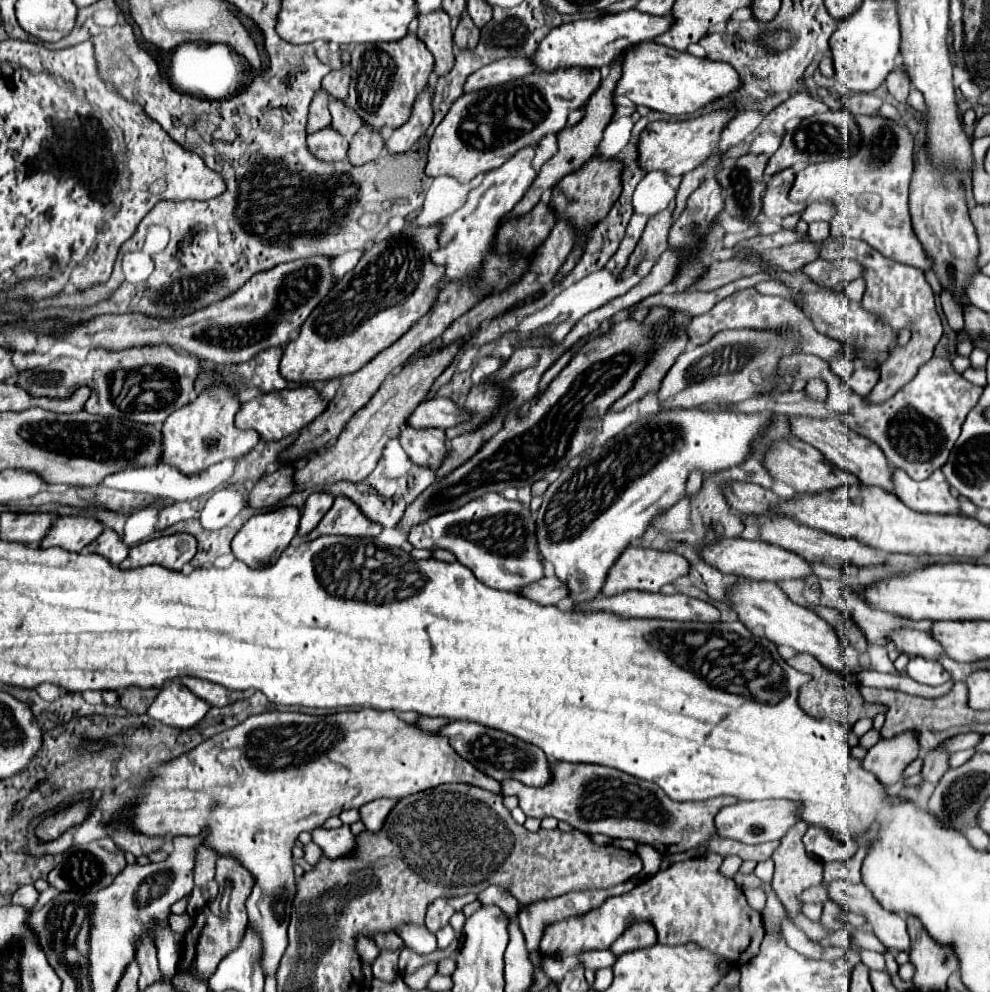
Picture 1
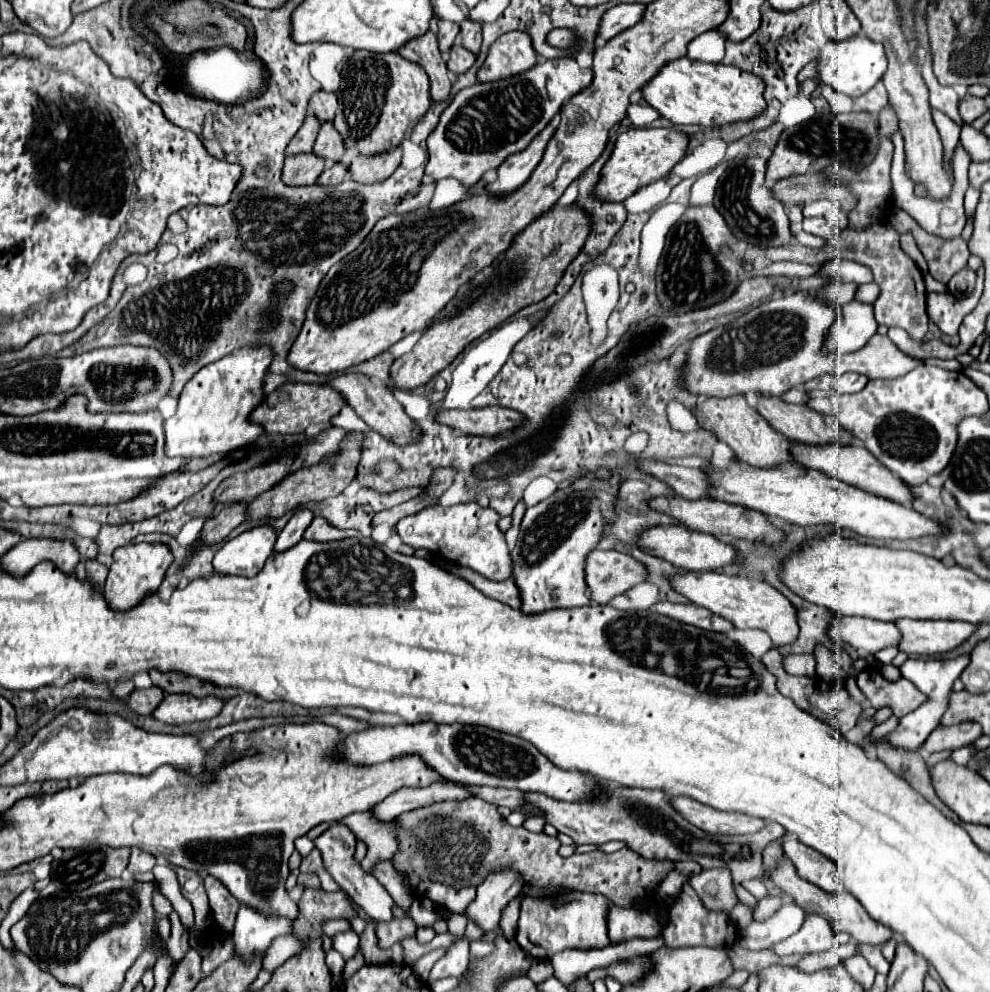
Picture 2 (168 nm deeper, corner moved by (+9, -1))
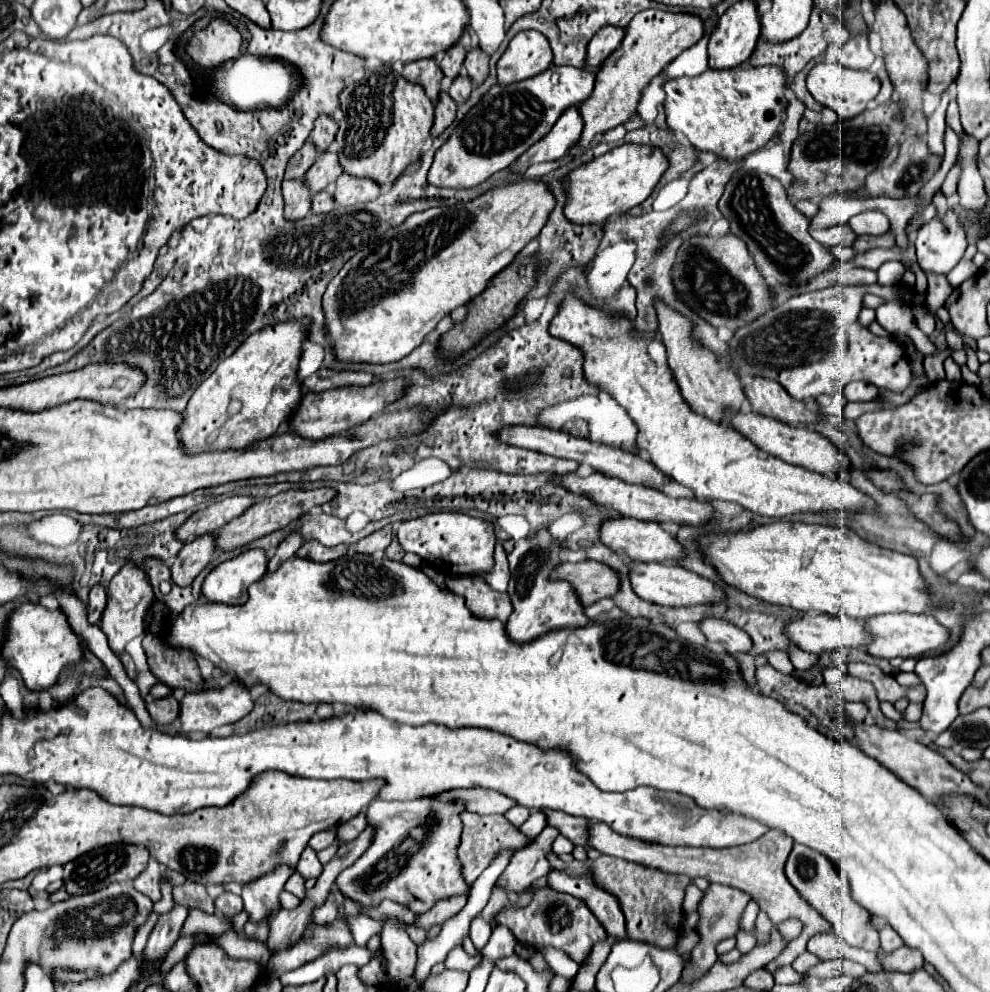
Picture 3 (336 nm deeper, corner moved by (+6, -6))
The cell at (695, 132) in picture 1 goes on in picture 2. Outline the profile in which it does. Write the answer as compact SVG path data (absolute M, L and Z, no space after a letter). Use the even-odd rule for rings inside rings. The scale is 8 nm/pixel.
M627 129L615 141L615 149L601 171L601 183L597 185L597 195L607 201L623 201L641 187L665 179L675 163L687 155L689 135L675 129Z

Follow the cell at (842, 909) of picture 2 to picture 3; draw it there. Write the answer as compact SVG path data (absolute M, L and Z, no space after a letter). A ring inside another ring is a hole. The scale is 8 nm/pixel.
M600 822L590 826L590 842L588 842L590 848L596 848L602 854L608 854L608 856L624 858L624 860L630 860L630 862L636 862L636 864L642 864L642 866L648 866L648 868L668 872L668 874L686 874L692 880L694 878L706 878L712 884L716 882L716 884L726 884L726 886L744 890L746 894L750 894L758 902L760 910L764 910L768 914L772 924L780 924L788 918L802 920L804 922L802 934L786 946L788 950L784 950L774 962L770 962L766 966L766 970L770 974L774 974L780 966L792 964L792 960L806 950L806 944L814 934L832 932L830 924L820 914L816 914L816 910L810 904L806 904L804 898L800 898L796 888L792 888L792 884L784 876L784 864L786 864L786 858L792 850L792 844L794 844L794 840L790 836L784 836L784 832L768 830L760 840L756 840L752 844L736 846L736 848L724 848L724 850L666 848L666 846L660 846L660 844L648 844L648 842L642 842L642 840L620 836L620 834L612 832L612 828L608 828L606 824L600 824Z

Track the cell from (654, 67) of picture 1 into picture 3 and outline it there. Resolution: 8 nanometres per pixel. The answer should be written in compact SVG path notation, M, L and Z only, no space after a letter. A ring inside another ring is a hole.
M736 66L732 70L706 70L696 78L666 80L668 128L686 134L688 142L700 152L710 152L718 160L740 162L778 134L782 112L788 106L786 84L788 76L780 66Z

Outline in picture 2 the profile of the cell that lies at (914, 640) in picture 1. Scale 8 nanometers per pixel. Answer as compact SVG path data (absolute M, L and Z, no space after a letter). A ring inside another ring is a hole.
M835 617L829 629L829 637L835 643L845 641L855 649L863 649L871 655L887 647L899 647L901 643L901 631L895 623L867 617Z

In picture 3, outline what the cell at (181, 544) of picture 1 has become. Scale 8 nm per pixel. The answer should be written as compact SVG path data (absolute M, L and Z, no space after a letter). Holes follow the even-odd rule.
M126 564L114 576L114 580L108 584L108 604L106 604L106 608L102 612L102 620L100 620L100 628L106 634L108 644L114 654L124 652L126 644L132 638L144 634L146 614L152 604L154 604L154 592L152 592L152 586L148 584L146 574L140 568L136 568L134 564Z

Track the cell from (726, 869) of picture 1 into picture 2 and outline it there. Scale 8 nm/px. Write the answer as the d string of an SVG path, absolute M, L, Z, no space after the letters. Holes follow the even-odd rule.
M703 869L689 879L701 901L711 911L731 911L737 903L729 869Z

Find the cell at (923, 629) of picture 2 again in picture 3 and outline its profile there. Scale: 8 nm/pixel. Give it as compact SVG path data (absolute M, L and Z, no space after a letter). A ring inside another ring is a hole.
M888 614L888 616L872 616L866 620L866 628L868 632L872 632L872 644L868 644L866 652L870 656L876 658L916 658L922 656L930 650L936 650L938 646L942 646L948 640L948 630L944 626L940 626L930 614L920 614L920 616L912 616L912 614Z

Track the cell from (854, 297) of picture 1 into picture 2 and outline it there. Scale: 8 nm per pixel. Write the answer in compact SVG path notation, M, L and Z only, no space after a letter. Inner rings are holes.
M865 283L865 285L859 285L857 287L857 293L855 293L855 299L859 303L873 303L879 295L879 287L875 283Z

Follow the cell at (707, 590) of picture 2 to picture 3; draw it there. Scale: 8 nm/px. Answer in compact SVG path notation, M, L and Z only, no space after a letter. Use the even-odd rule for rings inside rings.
M630 562L630 584L632 590L646 602L660 604L660 606L692 606L692 604L704 604L704 602L720 602L724 600L722 590L712 584L710 580L684 570L674 564L660 564L660 562Z

